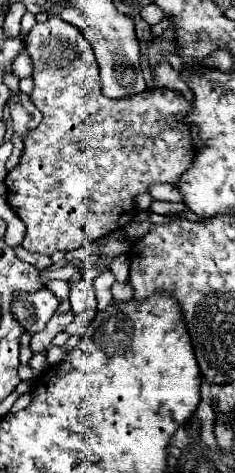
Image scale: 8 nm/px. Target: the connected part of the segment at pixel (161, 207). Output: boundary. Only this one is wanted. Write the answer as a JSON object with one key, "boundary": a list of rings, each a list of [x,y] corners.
{"boundary":[[[152,201],[150,211],[166,215],[166,213],[176,213],[176,211],[186,211],[184,203],[168,203],[168,201]]]}

